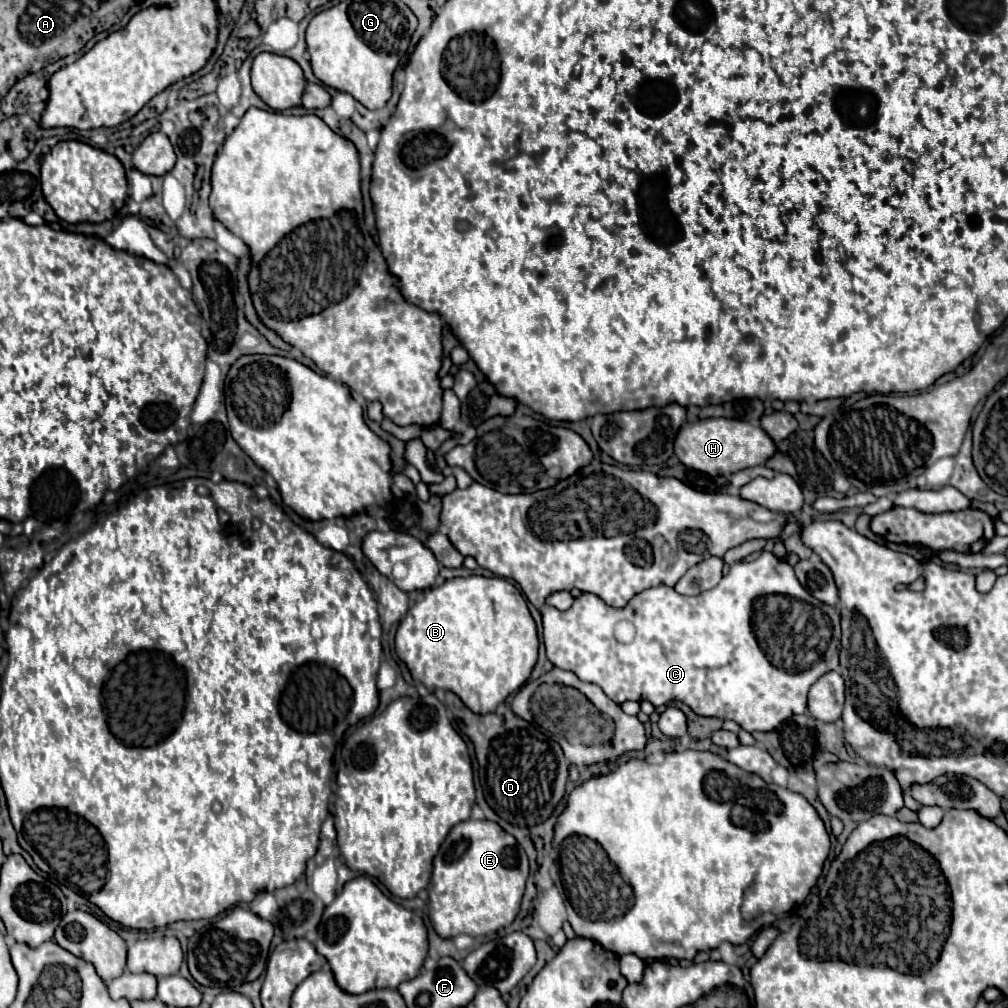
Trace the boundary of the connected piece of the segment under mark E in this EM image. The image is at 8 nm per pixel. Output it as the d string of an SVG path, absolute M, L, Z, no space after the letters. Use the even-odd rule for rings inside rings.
M467 819L457 823L433 859L429 883L429 919L437 935L453 939L459 933L479 937L513 923L519 913L529 861L517 839L493 821Z

